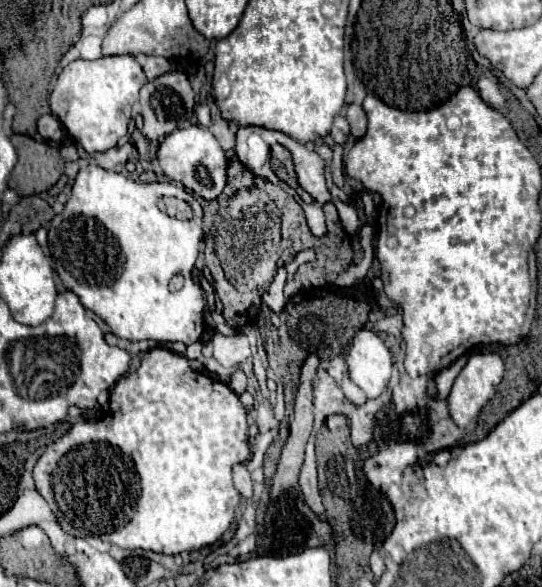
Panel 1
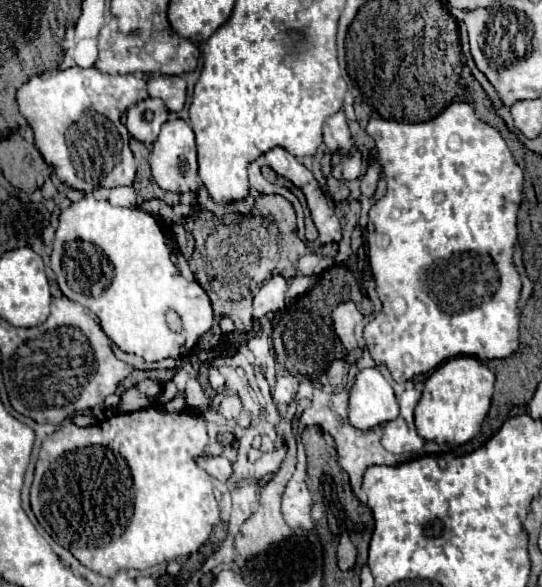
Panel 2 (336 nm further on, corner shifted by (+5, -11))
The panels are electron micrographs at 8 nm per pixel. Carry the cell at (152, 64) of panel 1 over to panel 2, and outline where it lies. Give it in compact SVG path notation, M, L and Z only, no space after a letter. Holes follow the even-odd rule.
M153 75L147 81L147 91L151 97L159 97L165 101L167 109L177 113L185 105L185 91L187 85L181 77L169 77L169 75Z

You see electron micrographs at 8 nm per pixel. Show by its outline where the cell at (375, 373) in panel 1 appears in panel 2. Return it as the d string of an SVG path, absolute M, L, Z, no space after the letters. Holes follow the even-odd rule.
M363 369L351 387L349 421L361 431L393 421L399 415L393 387L377 369Z

